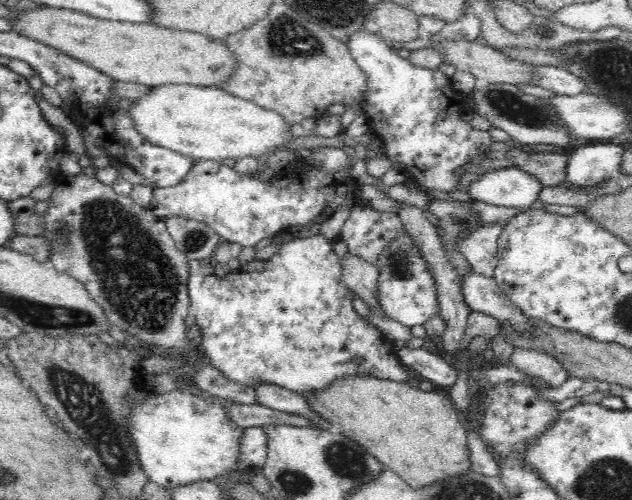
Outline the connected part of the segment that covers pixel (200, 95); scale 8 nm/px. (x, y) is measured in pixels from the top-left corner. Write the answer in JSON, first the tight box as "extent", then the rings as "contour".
{"extent":[130,86,296,161],"contour":[[[151,86],[148,93],[131,100],[131,103],[130,118],[142,137],[152,145],[199,161],[238,160],[240,157],[257,159],[269,152],[286,150],[284,145],[296,139],[291,135],[290,124],[286,124],[282,116],[214,86]]]}

